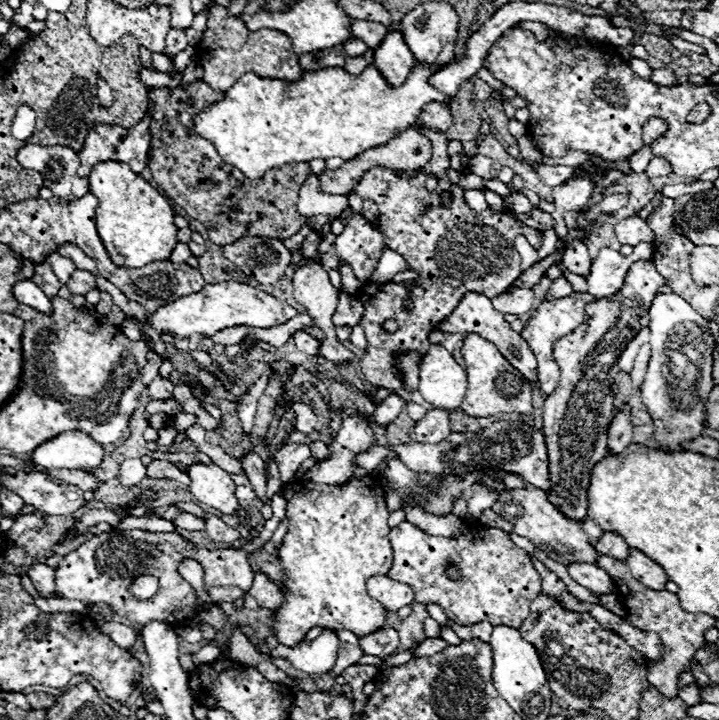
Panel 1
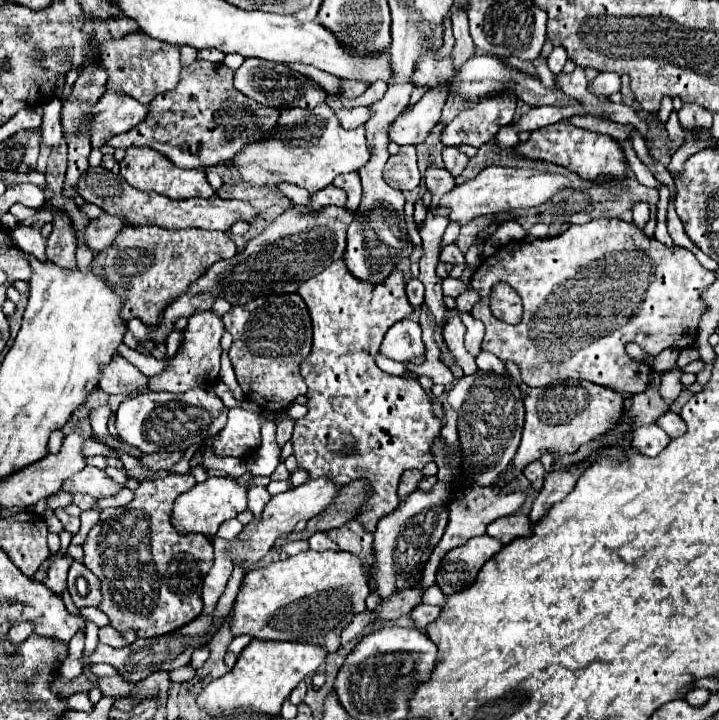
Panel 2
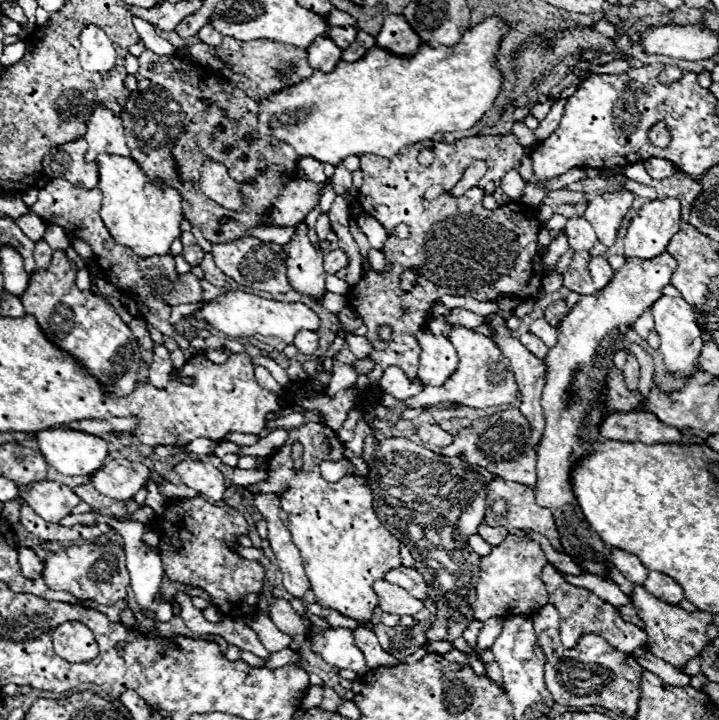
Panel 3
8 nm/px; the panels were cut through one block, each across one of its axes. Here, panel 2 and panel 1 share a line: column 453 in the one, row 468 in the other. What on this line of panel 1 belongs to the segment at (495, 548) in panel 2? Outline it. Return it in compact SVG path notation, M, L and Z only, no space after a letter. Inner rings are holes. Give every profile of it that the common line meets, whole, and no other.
M640 260L634 262L626 274L624 286L618 294L610 298L600 298L598 302L592 302L586 306L586 318L584 322L568 336L558 340L554 344L554 358L560 366L560 382L556 384L556 390L546 398L544 402L544 436L546 436L546 448L548 448L548 460L550 460L550 482L552 488L548 490L548 500L566 516L582 522L586 518L586 508L588 508L588 486L590 486L590 476L594 466L606 456L606 432L610 424L610 412L612 412L612 396L614 392L610 390L610 384L614 382L610 372L618 372L618 356L624 352L630 340L638 334L648 324L648 308L652 300L658 294L658 288L664 284L664 278L658 274L656 266L650 260Z

